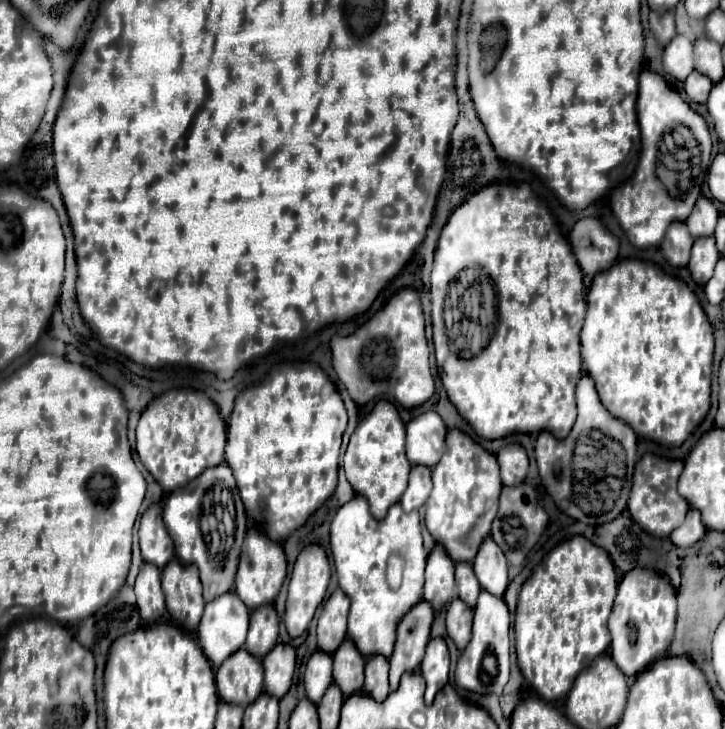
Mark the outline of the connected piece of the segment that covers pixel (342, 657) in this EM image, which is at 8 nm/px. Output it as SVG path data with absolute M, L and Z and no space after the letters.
M345 639L333 653L333 681L341 687L345 697L363 689L363 667L365 657L351 639Z

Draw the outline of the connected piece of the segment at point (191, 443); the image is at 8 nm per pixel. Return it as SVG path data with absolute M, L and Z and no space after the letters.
M171 389L151 401L137 425L137 455L147 471L157 479L163 491L175 491L199 477L207 467L223 461L225 421L217 405L203 393L193 389Z

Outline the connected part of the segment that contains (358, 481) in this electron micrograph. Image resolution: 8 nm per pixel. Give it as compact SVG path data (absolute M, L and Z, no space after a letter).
M377 401L371 413L357 425L343 455L343 467L355 493L367 497L375 519L383 519L387 509L393 503L399 503L407 489L411 463L405 455L405 423L389 401Z

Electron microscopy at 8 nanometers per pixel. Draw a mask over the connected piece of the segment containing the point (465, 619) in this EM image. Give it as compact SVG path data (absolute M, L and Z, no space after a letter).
M455 597L451 601L451 605L447 607L447 633L449 637L455 641L455 645L463 651L463 647L469 643L471 639L471 623L473 623L473 609L461 601L459 597Z

